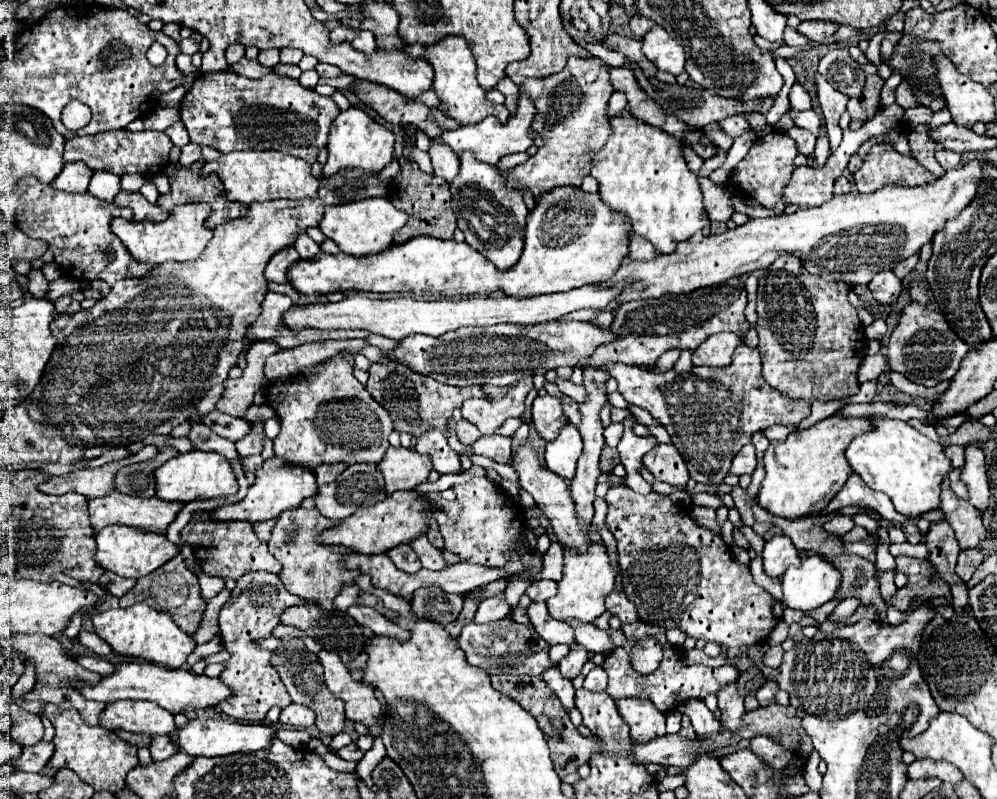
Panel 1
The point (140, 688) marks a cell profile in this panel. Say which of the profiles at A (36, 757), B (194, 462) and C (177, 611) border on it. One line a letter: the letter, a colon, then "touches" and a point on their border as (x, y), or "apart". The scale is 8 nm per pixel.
A: apart
B: apart
C: apart

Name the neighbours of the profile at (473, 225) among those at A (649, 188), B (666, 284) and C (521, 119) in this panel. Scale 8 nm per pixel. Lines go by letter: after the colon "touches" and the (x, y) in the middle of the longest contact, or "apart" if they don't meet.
A: apart
B: apart
C: touches (477, 159)

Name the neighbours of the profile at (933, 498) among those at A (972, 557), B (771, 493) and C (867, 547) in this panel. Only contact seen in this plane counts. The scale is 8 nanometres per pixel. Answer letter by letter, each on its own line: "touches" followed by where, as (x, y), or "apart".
A: apart
B: touches (852, 441)
C: apart

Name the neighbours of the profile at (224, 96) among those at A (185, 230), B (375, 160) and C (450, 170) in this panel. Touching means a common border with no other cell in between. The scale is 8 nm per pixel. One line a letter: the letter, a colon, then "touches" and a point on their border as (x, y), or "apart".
A: apart
B: touches (330, 127)
C: apart

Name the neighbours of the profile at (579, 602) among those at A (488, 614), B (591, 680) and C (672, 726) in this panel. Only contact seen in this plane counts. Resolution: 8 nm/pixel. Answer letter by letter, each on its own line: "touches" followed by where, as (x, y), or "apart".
A: apart
B: apart
C: apart

